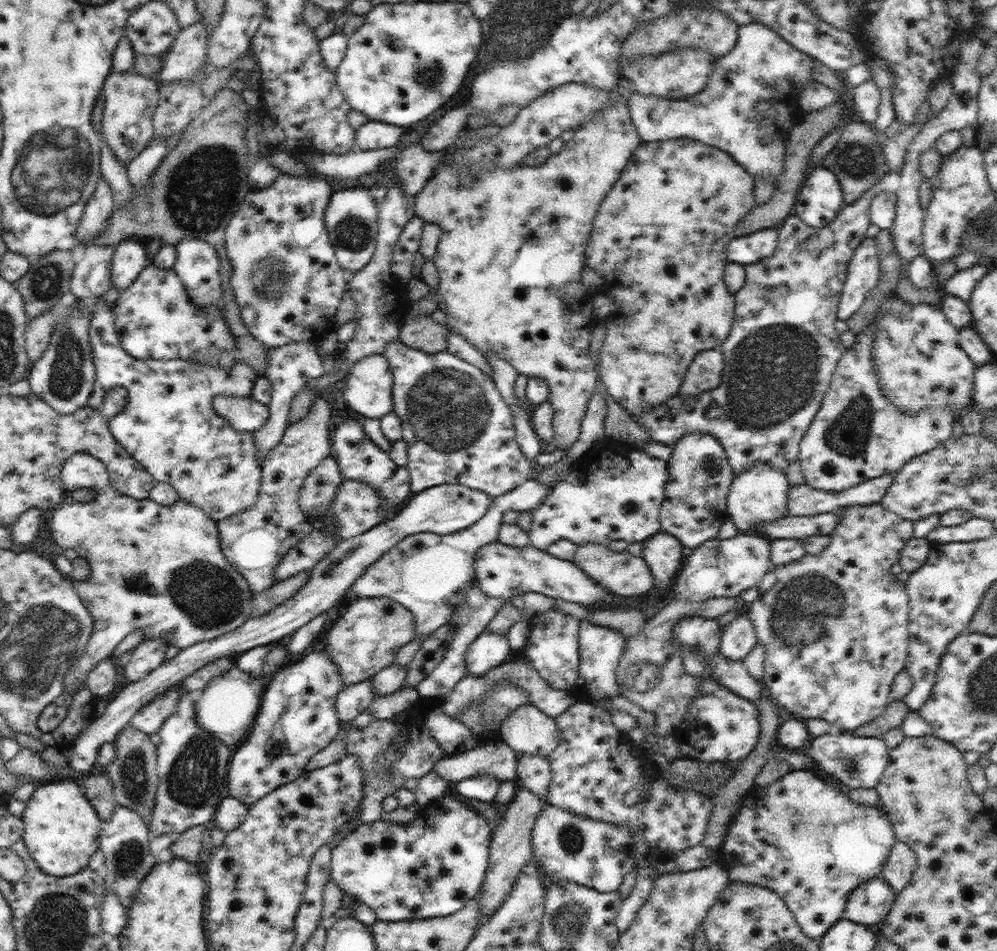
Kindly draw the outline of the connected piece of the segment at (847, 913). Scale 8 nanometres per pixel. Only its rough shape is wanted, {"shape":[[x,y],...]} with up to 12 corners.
{"shape":[[878,874],[854,888],[842,916],[886,919],[897,892]]}

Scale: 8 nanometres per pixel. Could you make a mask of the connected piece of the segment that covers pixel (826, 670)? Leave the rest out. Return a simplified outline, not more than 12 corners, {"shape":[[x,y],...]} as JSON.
{"shape":[[842,508],[745,606],[793,717],[854,730],[908,658],[914,521]]}

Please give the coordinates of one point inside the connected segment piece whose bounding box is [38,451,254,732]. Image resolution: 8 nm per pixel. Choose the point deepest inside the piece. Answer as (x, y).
(158, 568)

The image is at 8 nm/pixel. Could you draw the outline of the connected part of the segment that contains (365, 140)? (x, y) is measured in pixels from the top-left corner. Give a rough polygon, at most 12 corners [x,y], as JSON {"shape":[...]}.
{"shape":[[369,120],[356,129],[362,150],[390,148],[402,127]]}

